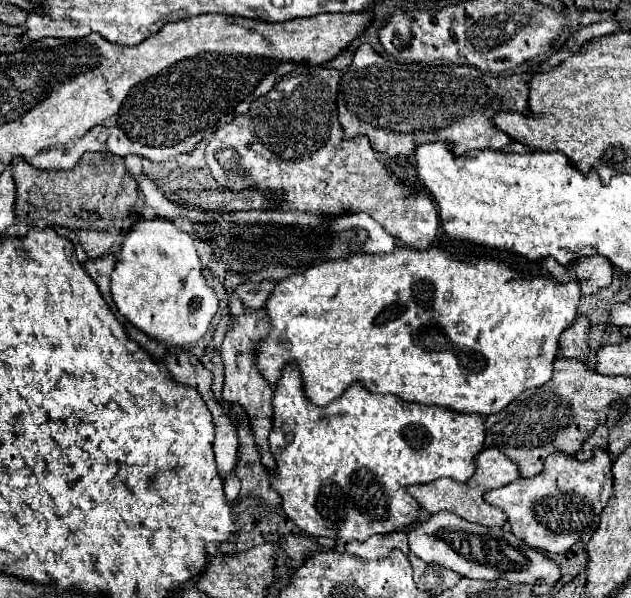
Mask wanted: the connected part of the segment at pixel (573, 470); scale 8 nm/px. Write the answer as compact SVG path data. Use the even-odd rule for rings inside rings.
M596 449L588 463L580 463L576 457L564 457L560 453L550 455L540 475L516 479L504 487L492 489L484 499L508 515L512 533L528 547L546 553L566 553L574 543L590 537L598 529L600 513L612 497L612 487L612 459L608 451Z

